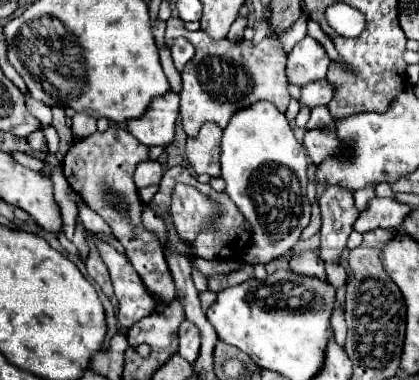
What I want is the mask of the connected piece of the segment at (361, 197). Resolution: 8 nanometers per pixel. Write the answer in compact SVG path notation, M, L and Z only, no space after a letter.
M366 185L364 189L358 189L354 193L354 201L356 201L356 209L358 213L364 211L364 207L368 207L368 203L376 197L376 185Z

